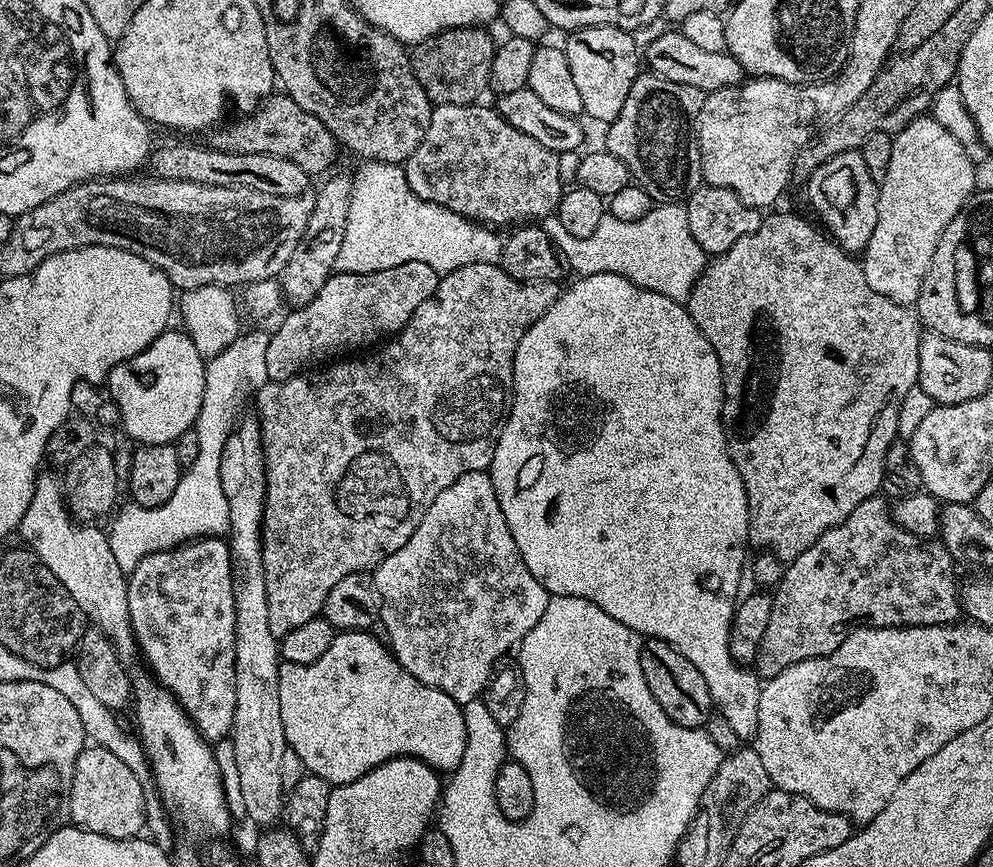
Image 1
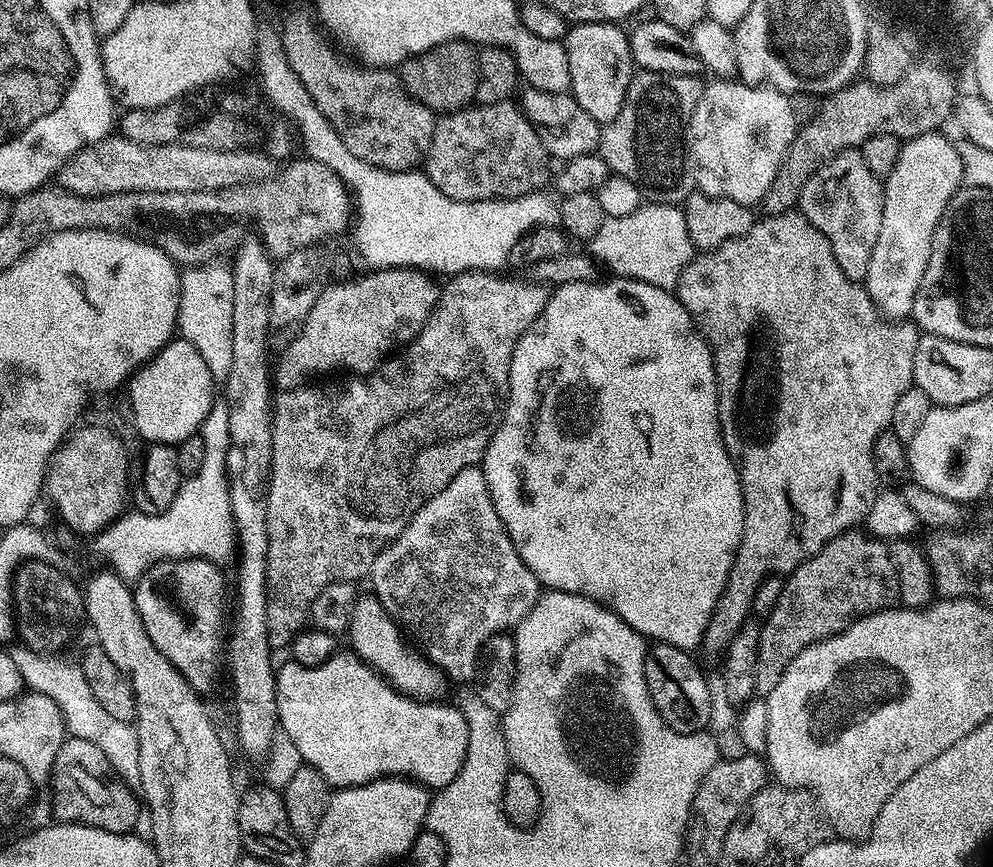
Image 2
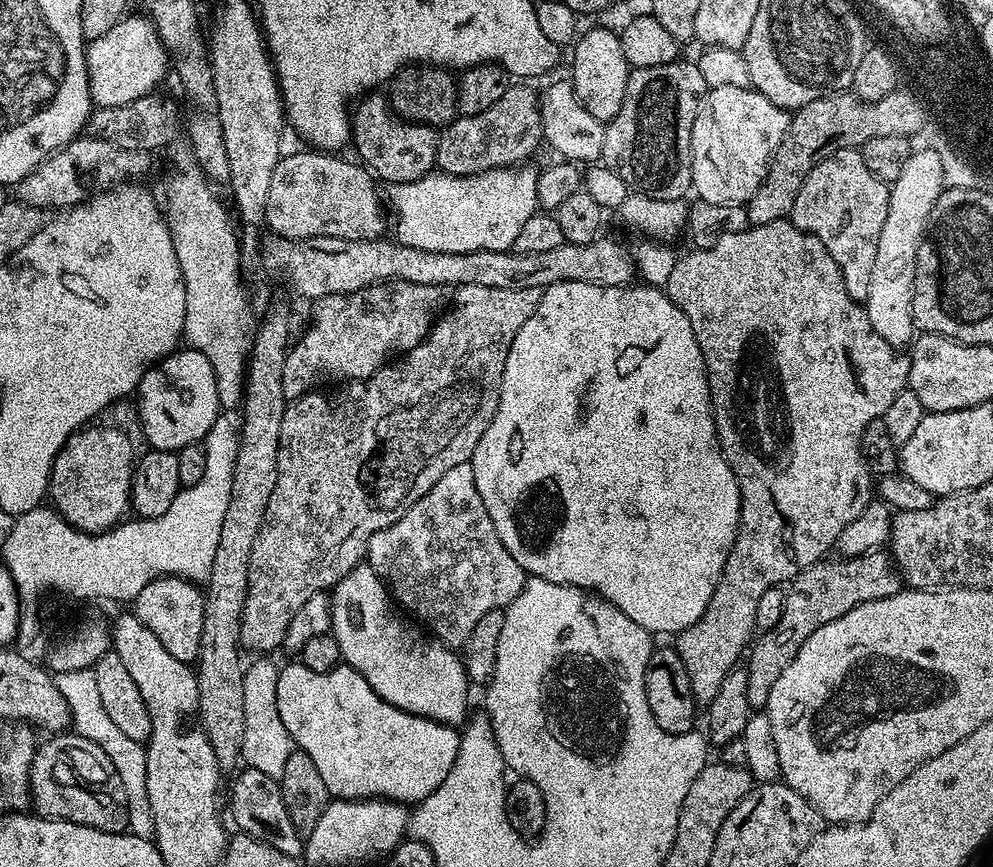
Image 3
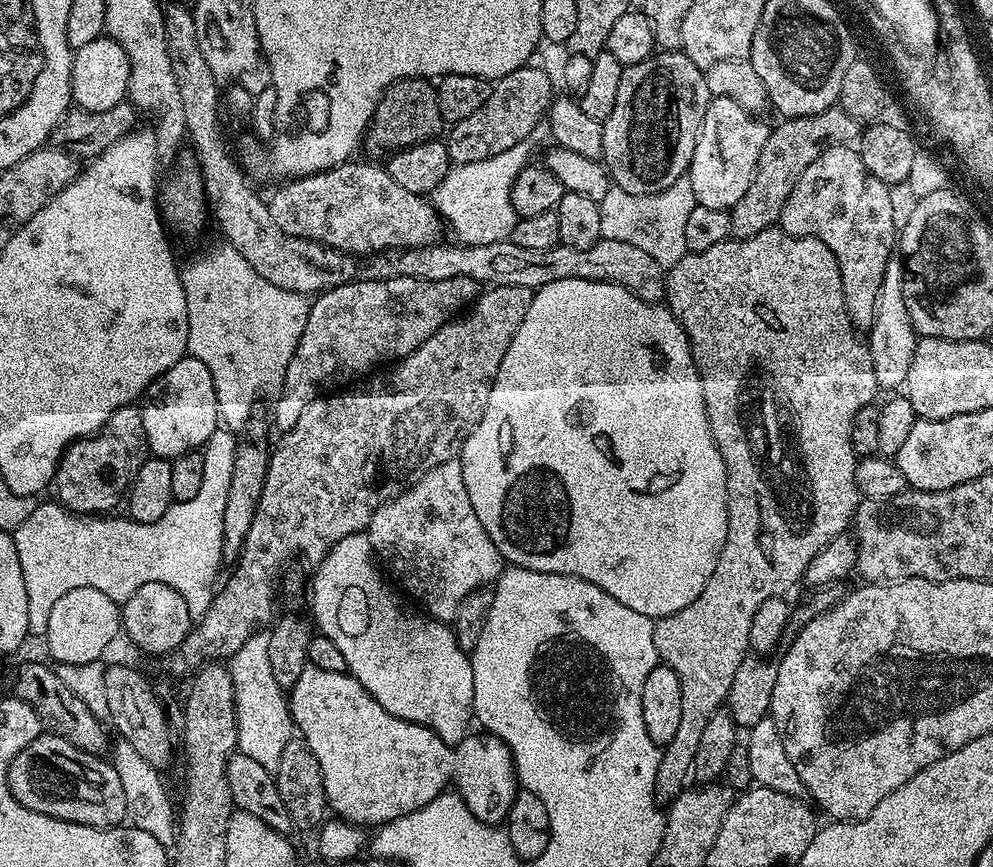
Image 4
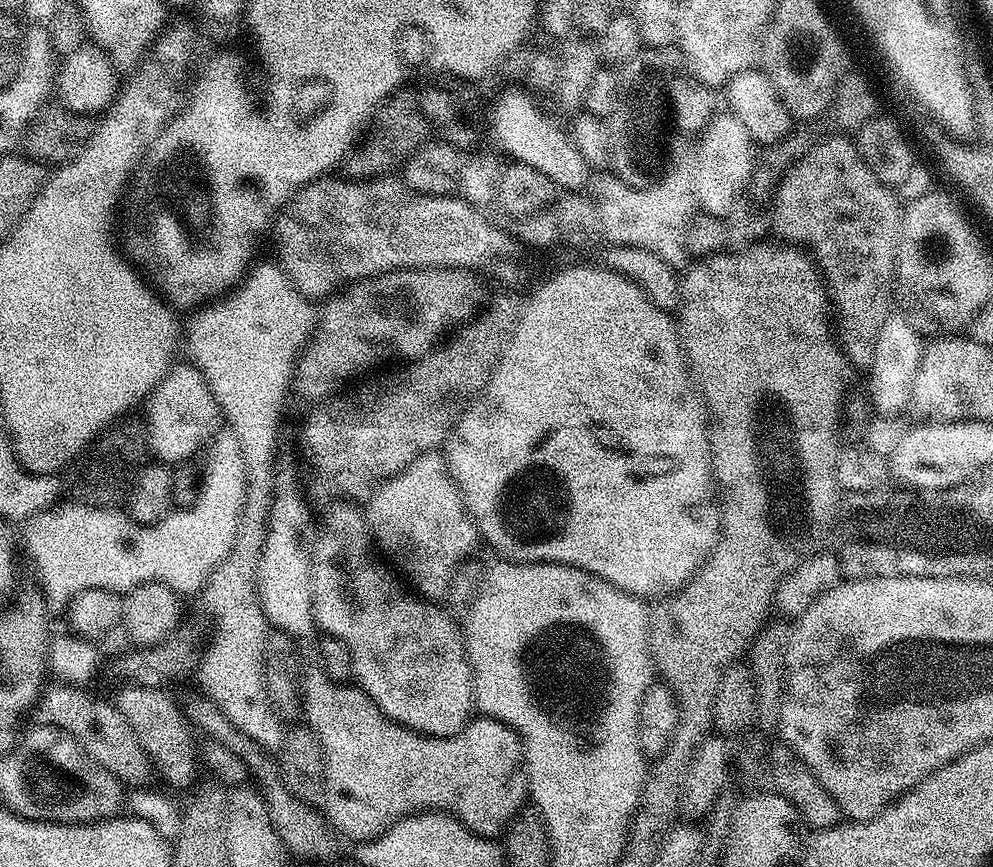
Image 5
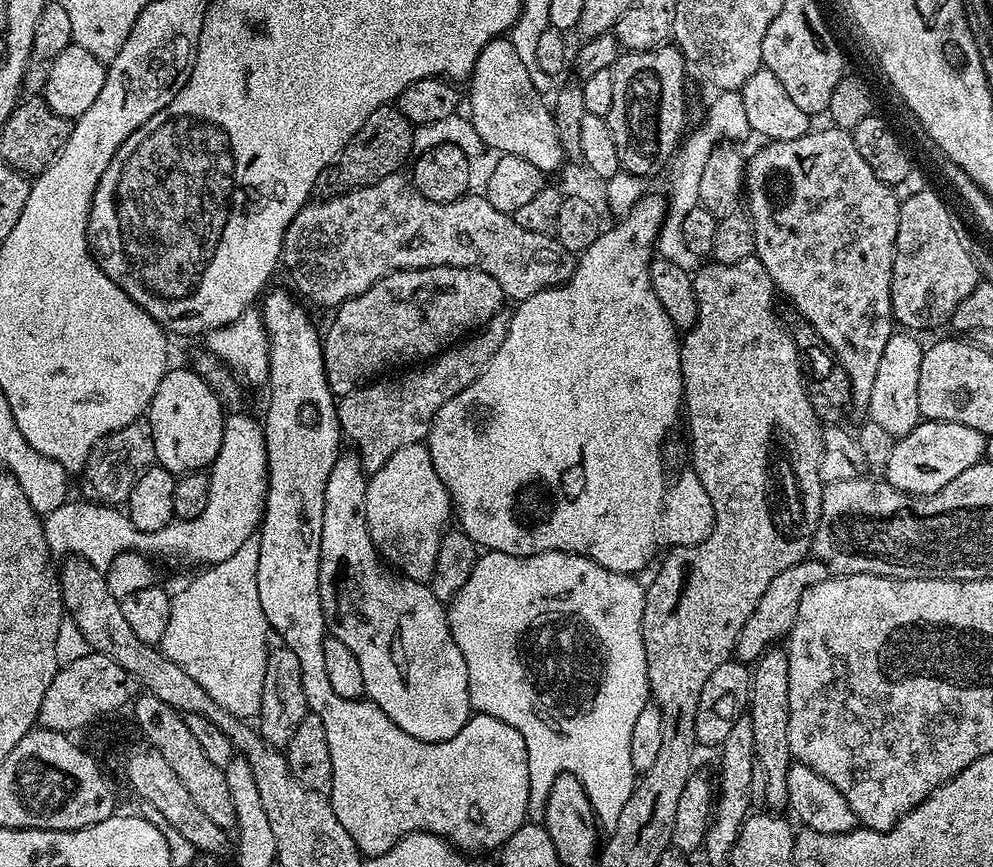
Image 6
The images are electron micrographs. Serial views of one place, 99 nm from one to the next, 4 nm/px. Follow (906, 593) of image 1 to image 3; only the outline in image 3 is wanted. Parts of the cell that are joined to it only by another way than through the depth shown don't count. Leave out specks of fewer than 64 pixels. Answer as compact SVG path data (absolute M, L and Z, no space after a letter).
M873 550L864 556L832 559L825 558L798 573L795 580L787 585L784 594L784 613L778 626L761 631L755 637L746 656L746 698L754 710L763 709L767 705L770 690L774 690L774 682L778 682L782 670L790 666L802 642L806 642L806 638L810 638L810 634L814 634L818 626L834 622L834 618L842 618L842 614L854 610L854 606L862 602L890 598L902 590L900 570L887 551Z

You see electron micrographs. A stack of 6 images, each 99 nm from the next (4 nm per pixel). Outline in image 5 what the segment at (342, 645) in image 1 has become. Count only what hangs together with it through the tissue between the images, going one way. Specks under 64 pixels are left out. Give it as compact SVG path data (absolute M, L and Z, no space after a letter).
M308 662L304 665L302 712L305 717L308 715L308 720L306 720L307 727L311 728L319 736L320 746L324 749L324 773L326 774L326 782L324 783L322 811L329 825L341 837L344 835L346 839L352 840L351 842L373 840L383 834L387 828L397 824L400 820L404 820L408 816L415 816L419 813L431 812L433 810L447 812L448 815L455 816L456 819L463 822L476 836L496 838L511 825L513 820L517 819L518 813L521 811L519 808L523 806L524 800L526 804L526 797L528 796L528 770L524 762L524 747L516 730L508 724L487 718L472 718L469 719L468 723L464 725L463 730L456 736L424 736L420 732L412 732L400 724L395 724L363 690L356 686L349 686L344 682L332 680L324 673L319 663L316 662Z

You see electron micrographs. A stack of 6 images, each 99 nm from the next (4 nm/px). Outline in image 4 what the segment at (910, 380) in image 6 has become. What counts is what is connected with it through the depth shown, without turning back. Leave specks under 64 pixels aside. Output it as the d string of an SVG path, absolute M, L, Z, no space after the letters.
M892 258L888 261L878 294L876 321L873 322L866 336L866 343L874 362L874 378L881 389L903 389L908 382L910 362L914 362L914 350L918 337L912 329L910 314L906 310L906 302L904 301L905 275L904 265L899 259Z

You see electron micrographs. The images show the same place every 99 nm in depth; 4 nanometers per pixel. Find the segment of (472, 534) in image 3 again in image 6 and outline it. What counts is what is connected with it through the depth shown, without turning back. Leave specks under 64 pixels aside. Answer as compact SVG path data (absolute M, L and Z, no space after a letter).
M427 443L394 450L384 465L368 476L366 522L370 538L381 557L401 576L431 581L436 575L438 546L453 516L452 495L434 470Z

